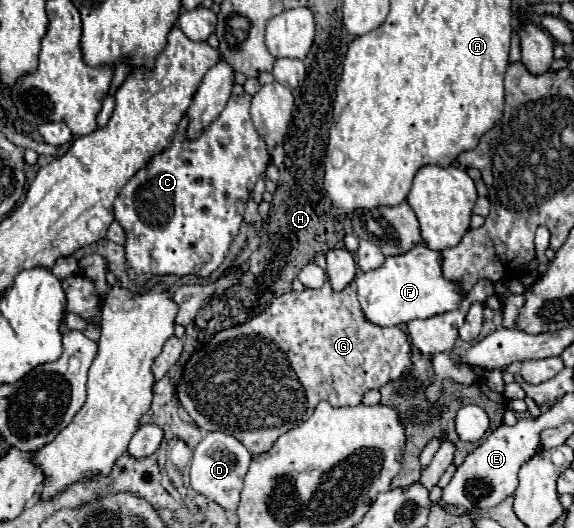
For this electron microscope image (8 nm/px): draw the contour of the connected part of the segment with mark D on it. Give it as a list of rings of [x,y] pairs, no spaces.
[[[209,432],[193,452],[191,462],[191,486],[195,492],[207,496],[227,510],[235,510],[239,504],[239,494],[243,488],[243,478],[251,462],[249,450],[237,442],[233,436],[223,432]]]

